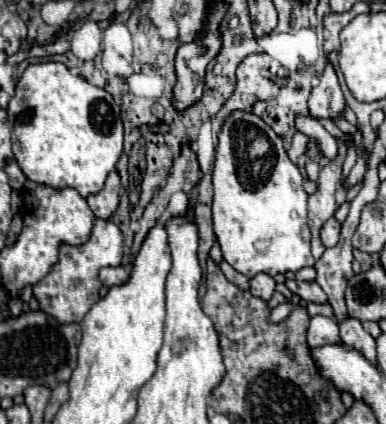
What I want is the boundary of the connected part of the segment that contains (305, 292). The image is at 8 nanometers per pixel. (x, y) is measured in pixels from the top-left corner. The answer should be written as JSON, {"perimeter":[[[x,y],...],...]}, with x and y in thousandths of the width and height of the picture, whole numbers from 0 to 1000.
{"perimeter":[[[744,660],[738,665],[744,670],[744,679],[759,689],[759,693],[769,693],[780,708],[790,708],[790,712],[816,712],[816,717],[842,717],[852,703],[847,703],[847,693],[837,689],[837,679],[821,670],[821,665],[769,665],[769,660]]]}

